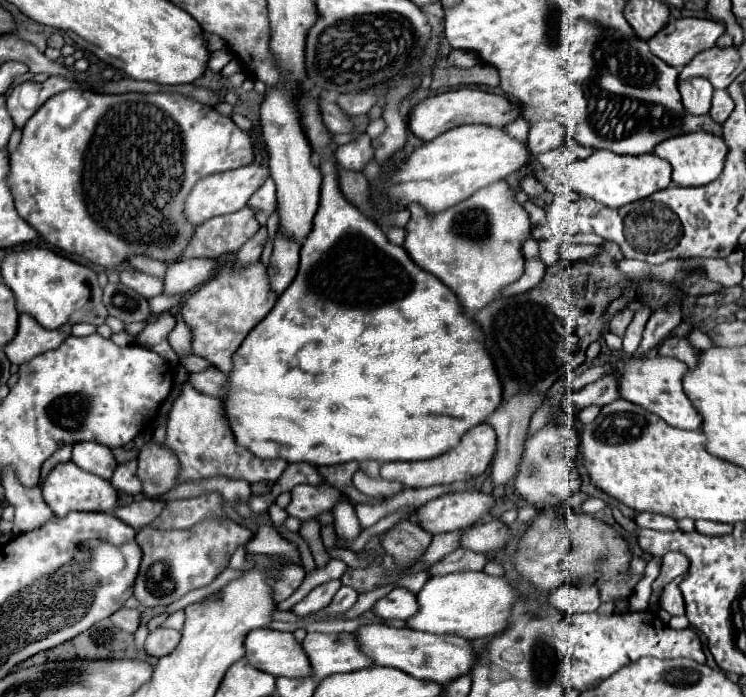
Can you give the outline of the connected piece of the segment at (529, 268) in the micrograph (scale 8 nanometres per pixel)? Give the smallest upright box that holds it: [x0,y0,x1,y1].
[500,259,546,297]

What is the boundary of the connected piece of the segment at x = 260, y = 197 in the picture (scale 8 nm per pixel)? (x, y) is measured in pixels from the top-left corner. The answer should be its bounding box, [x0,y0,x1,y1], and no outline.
[248,179,276,215]

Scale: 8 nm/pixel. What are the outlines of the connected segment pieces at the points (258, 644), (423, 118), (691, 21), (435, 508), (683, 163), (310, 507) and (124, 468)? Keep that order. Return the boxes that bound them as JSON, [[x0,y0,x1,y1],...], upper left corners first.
[[246,629,312,677],[408,89,520,143],[648,17,726,69],[418,491,494,535],[654,131,728,187],[286,485,344,517],[110,459,142,495]]

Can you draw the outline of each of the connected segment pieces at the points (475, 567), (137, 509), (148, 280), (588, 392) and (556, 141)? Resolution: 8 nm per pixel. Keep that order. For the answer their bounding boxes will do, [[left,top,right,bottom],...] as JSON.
[[430,549,488,575],[114,501,164,529],[120,269,164,299],[568,377,620,409],[528,119,566,155]]

